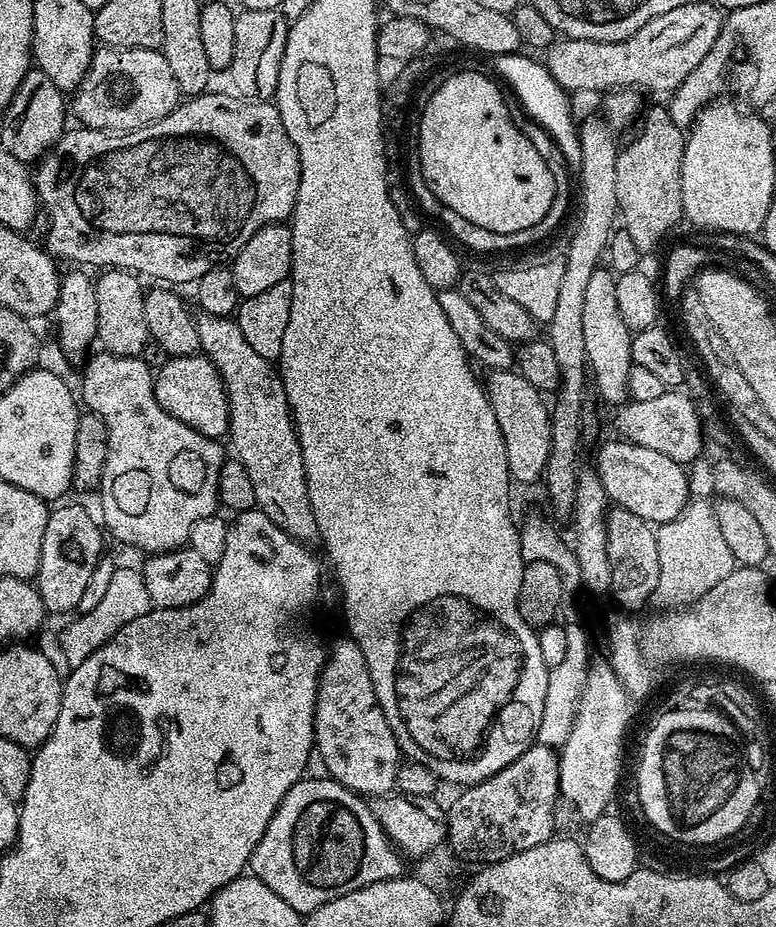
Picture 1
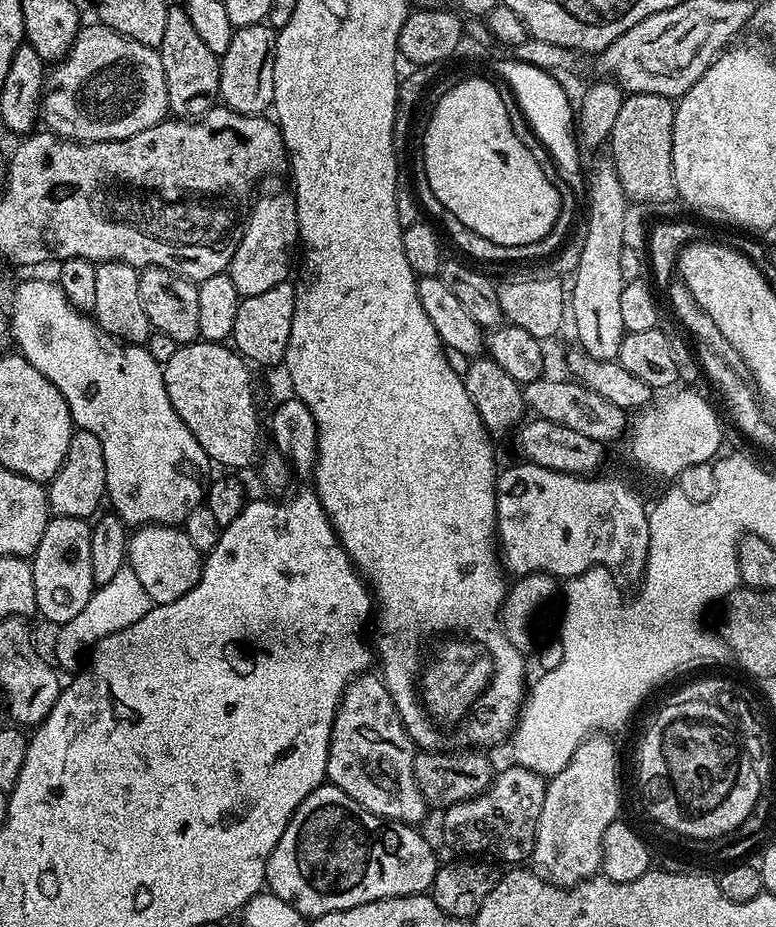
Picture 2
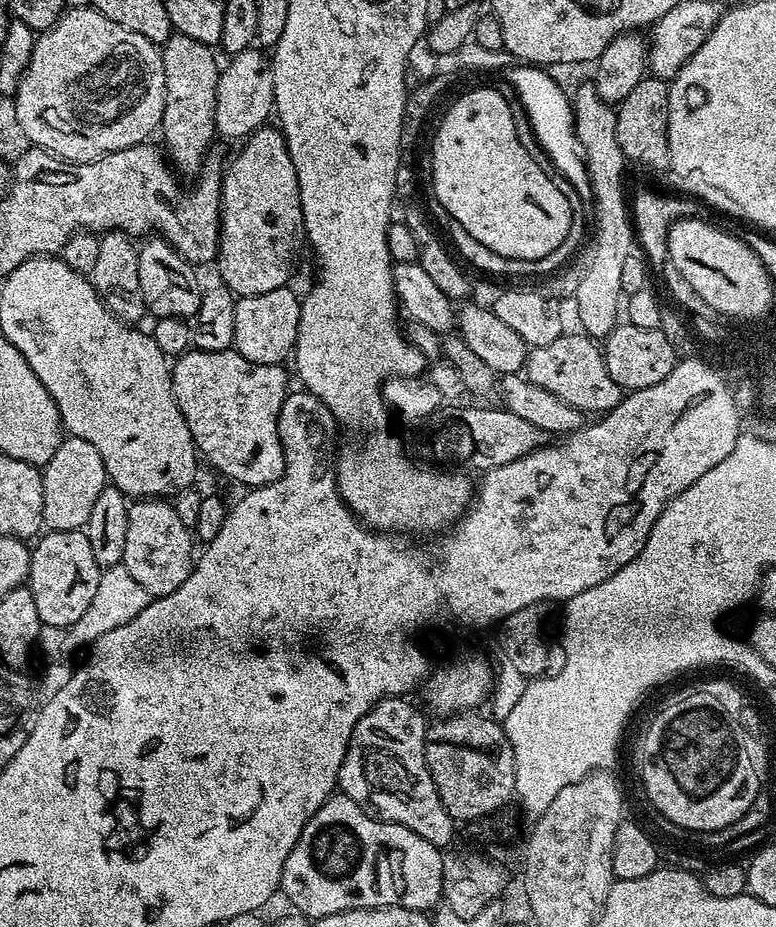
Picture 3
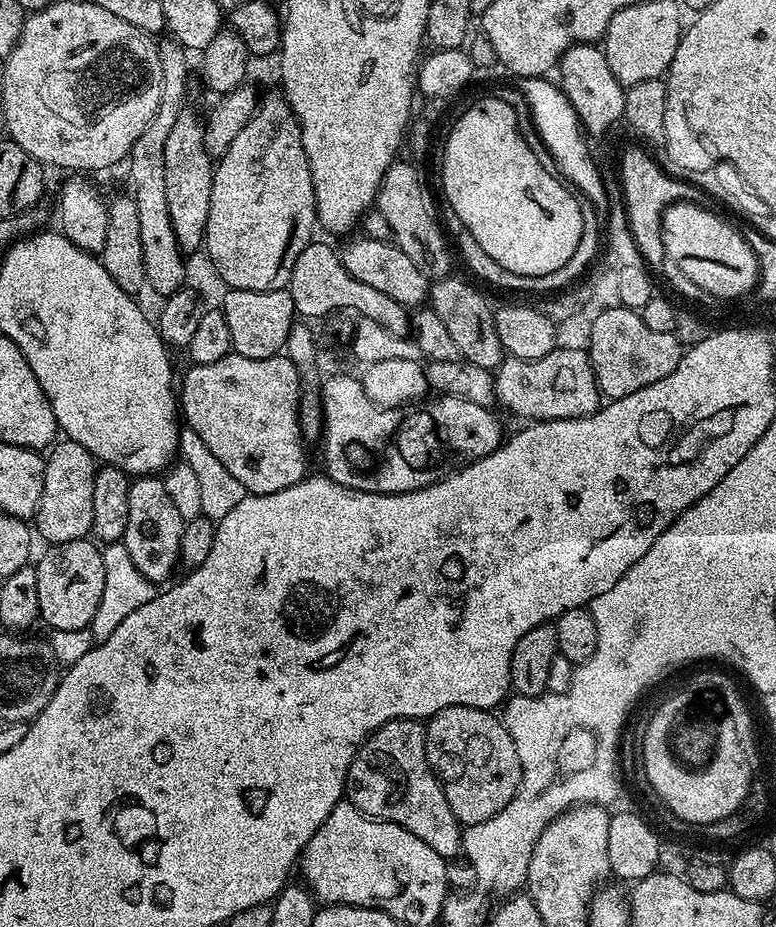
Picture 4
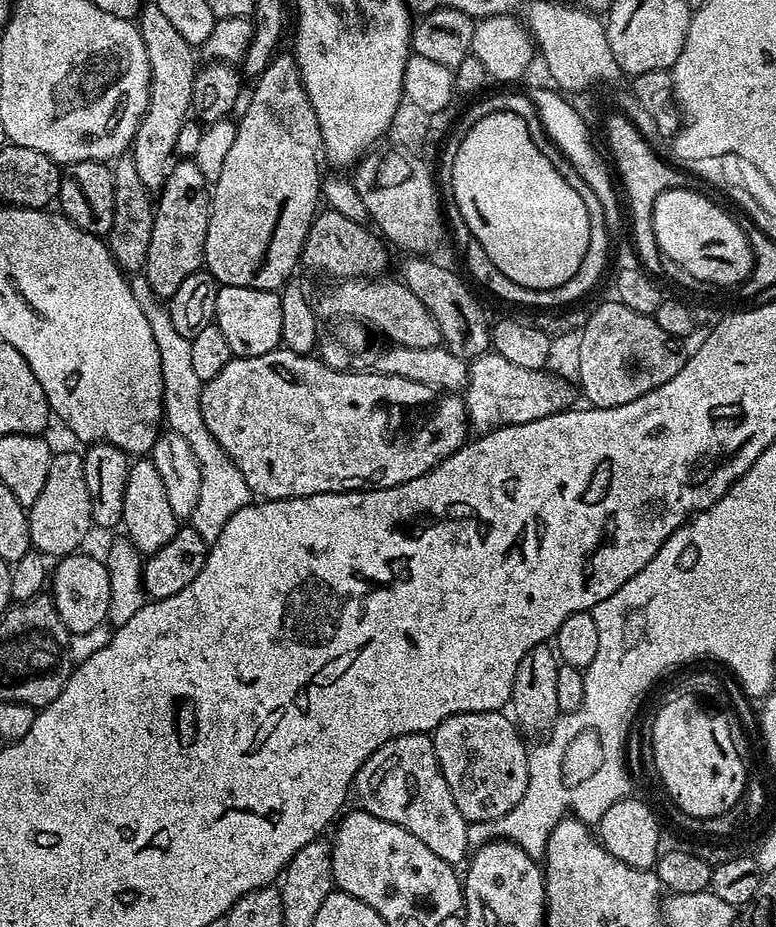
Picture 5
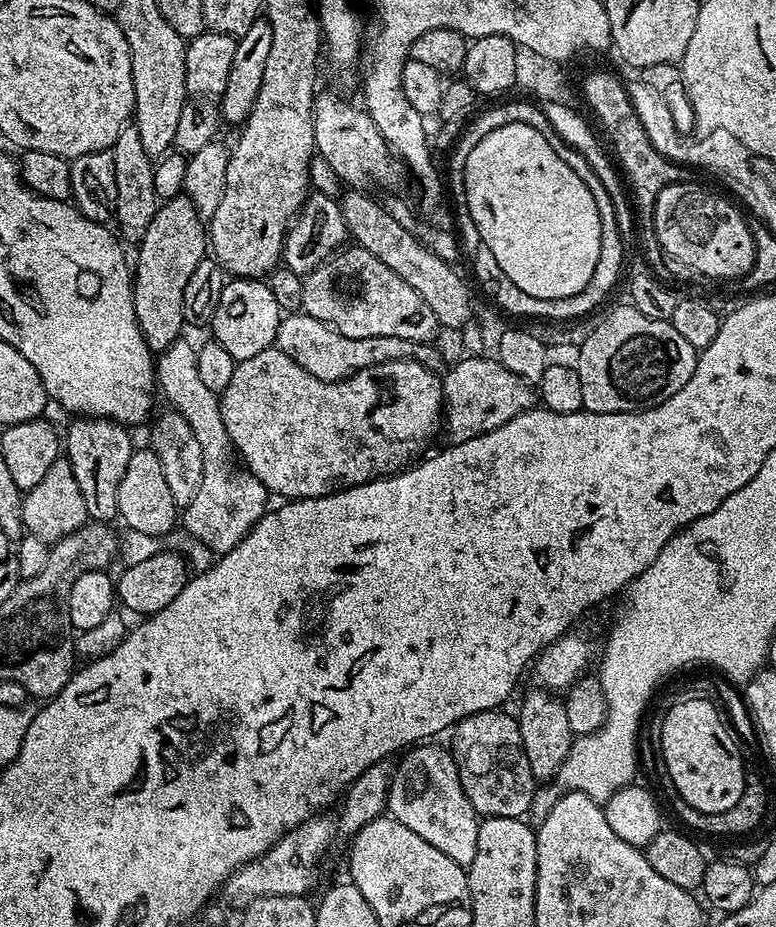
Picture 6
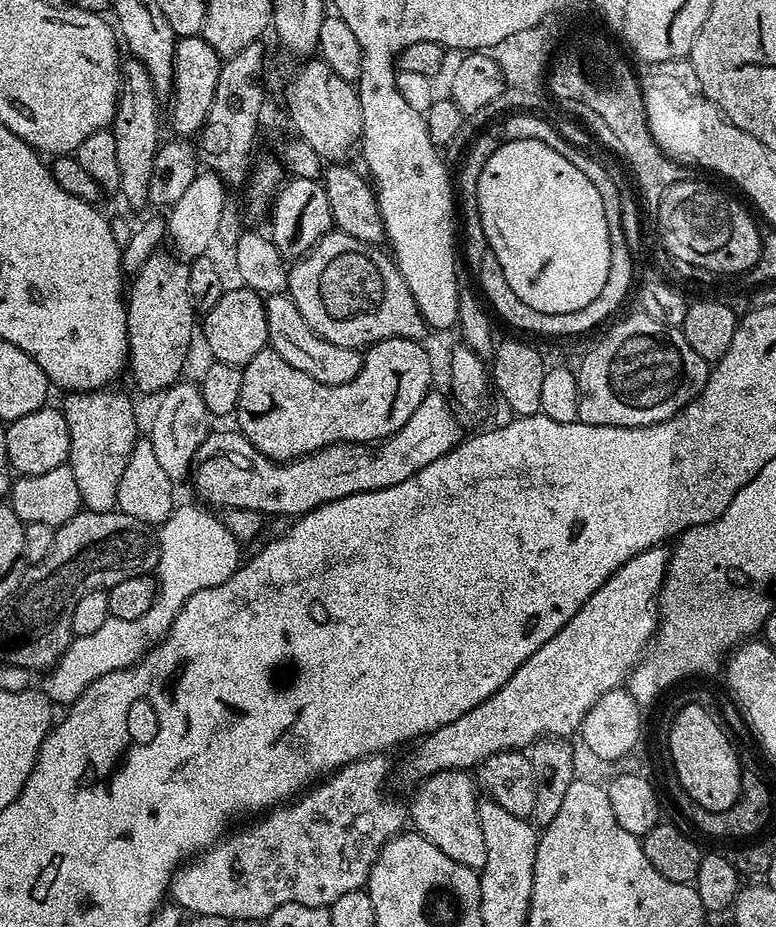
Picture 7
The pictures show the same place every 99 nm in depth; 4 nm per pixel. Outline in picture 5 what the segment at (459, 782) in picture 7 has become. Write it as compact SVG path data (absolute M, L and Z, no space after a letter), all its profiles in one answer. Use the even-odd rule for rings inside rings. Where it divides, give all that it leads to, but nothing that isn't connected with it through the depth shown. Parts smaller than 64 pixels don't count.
M429 733L402 734L374 750L356 775L354 796L360 799L359 807L365 812L374 814L374 818L382 818L386 822L394 822L394 826L402 826L402 830L410 830L418 842L430 846L438 858L448 864L460 866L469 859L470 845L468 843L468 821L464 820L462 813L454 804L454 797L447 785L446 778L440 772L438 758L435 757L432 737Z

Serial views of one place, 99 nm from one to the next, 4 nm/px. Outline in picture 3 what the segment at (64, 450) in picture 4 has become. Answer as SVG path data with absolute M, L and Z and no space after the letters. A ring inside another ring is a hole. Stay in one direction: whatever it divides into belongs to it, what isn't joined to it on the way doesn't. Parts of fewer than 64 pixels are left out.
M65 435L50 462L42 466L42 518L49 532L81 531L90 517L94 502L109 483L102 454L86 438Z

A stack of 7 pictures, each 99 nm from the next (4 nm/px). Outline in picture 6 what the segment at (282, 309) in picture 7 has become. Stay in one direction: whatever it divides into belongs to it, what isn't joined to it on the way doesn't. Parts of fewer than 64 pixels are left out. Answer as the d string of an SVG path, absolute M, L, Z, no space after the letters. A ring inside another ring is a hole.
M303 310L289 311L287 314L281 315L275 347L280 348L282 354L290 354L290 358L294 358L294 362L298 362L298 366L302 366L302 370L306 370L306 374L314 374L314 378L322 378L322 382L347 380L353 372L361 372L382 362L417 360L419 364L432 366L435 365L436 360L436 352L432 349L431 343L419 344L418 342L410 342L410 338L386 338L385 336L346 338L342 334L338 334L338 330L334 330L329 324L318 322L318 318L309 316Z

